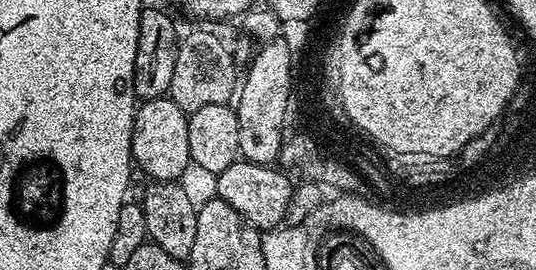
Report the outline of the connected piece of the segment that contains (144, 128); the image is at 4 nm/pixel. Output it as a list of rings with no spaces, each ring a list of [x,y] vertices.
[[[167,95],[143,101],[135,110],[133,139],[131,140],[131,160],[143,173],[151,176],[152,182],[178,181],[181,171],[191,164],[189,155],[188,114],[183,113],[177,103]]]

